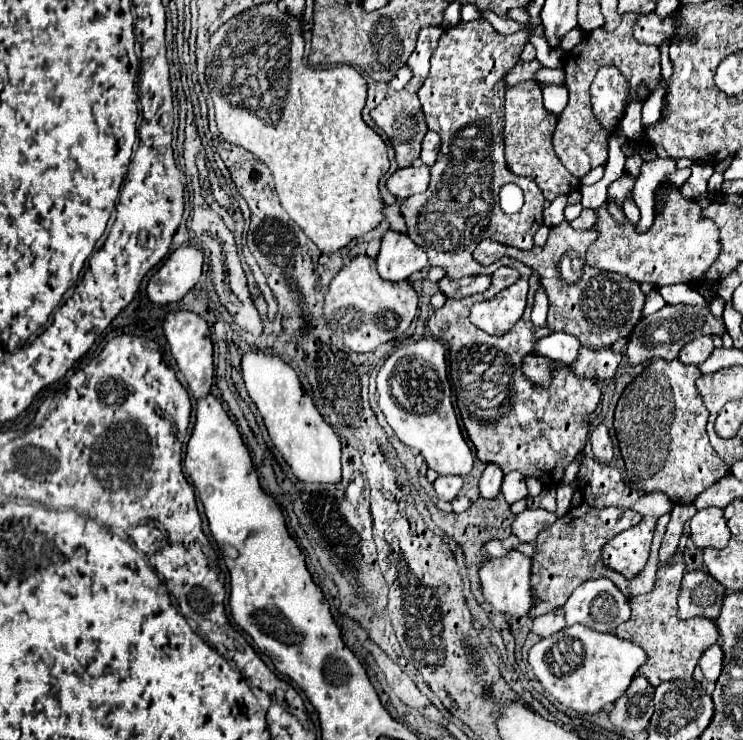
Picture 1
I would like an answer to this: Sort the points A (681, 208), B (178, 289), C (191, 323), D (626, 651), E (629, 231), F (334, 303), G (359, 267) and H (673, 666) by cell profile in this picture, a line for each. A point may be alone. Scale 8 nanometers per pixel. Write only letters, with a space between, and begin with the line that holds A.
A E
B
C
D
F G
H

